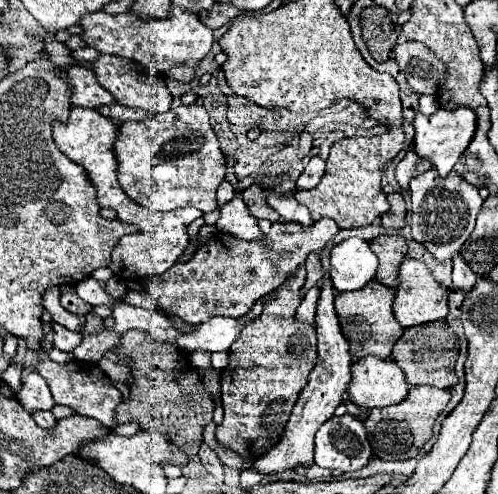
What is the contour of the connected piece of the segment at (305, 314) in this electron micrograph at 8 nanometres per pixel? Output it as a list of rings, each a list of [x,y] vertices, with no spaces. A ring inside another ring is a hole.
[[[313,286],[313,288],[307,292],[307,296],[301,300],[301,304],[299,304],[297,312],[295,312],[295,320],[297,320],[297,322],[307,322],[307,324],[313,324],[317,296],[319,296],[319,286]]]

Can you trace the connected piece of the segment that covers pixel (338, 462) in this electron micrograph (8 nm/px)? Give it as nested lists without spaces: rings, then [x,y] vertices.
[[[351,414],[331,416],[315,434],[315,464],[321,468],[353,472],[363,468],[369,458],[367,432]]]

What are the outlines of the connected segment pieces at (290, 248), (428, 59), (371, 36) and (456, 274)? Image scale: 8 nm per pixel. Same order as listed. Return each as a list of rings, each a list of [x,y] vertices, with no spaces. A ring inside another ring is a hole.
[[[321,218],[309,228],[283,220],[257,220],[257,224],[261,232],[265,232],[265,240],[237,240],[235,236],[215,232],[209,242],[199,244],[187,262],[177,262],[165,274],[149,278],[145,290],[161,310],[191,324],[201,324],[213,316],[239,318],[247,314],[261,296],[279,288],[289,274],[305,262],[307,254],[331,244],[331,238],[339,230],[331,218]]]
[[[401,38],[391,56],[417,94],[435,94],[445,82],[445,66],[421,42]]]
[[[371,6],[371,8],[365,8],[359,18],[361,18],[363,40],[371,56],[377,62],[387,60],[391,48],[397,42],[397,30],[393,28],[393,20],[389,18],[389,12],[381,6]]]
[[[457,254],[453,260],[453,286],[463,292],[471,292],[475,282],[477,282],[477,276],[469,270],[469,266],[461,258],[461,254]]]

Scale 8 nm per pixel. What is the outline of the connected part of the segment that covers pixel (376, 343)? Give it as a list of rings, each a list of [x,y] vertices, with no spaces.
[[[371,280],[365,284],[365,288],[353,290],[353,292],[341,292],[335,296],[335,312],[339,316],[341,332],[345,340],[349,342],[349,352],[353,360],[359,360],[363,356],[379,356],[389,358],[393,344],[403,334],[403,328],[395,322],[391,306],[393,306],[393,290],[379,284],[377,280]]]

